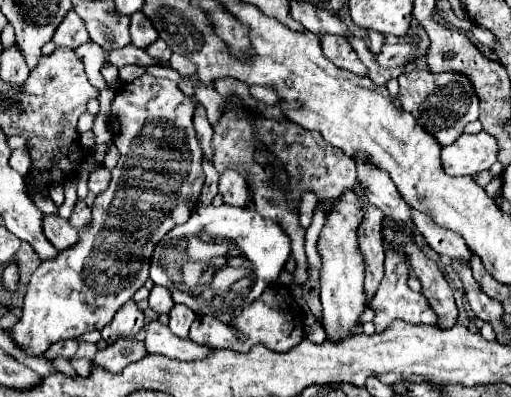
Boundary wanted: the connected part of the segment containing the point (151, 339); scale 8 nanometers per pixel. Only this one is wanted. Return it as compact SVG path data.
M157 319L145 325L145 345L147 353L159 353L171 359L195 361L209 355L209 347L201 347L189 339L177 339L167 325L161 325Z

